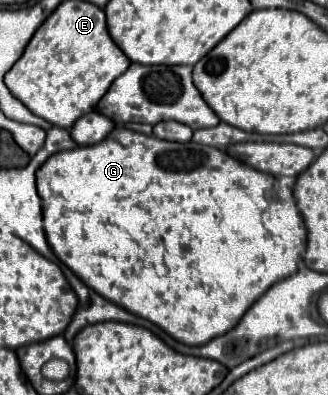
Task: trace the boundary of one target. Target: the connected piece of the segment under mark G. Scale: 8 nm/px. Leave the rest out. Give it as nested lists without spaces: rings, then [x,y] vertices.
[[[115,127],[109,133],[107,141],[87,147],[75,147],[71,151],[61,151],[49,157],[37,171],[37,191],[43,209],[43,231],[49,241],[49,247],[59,257],[59,261],[65,263],[91,289],[95,289],[95,293],[101,293],[101,297],[105,297],[107,301],[123,305],[123,309],[129,309],[129,313],[155,323],[175,341],[185,345],[205,345],[213,337],[219,337],[229,329],[233,329],[237,321],[243,317],[243,313],[271,285],[275,285],[277,281],[289,277],[293,271],[299,269],[301,253],[305,249],[305,225],[299,215],[293,191],[287,185],[279,183],[273,175],[259,173],[257,169],[239,163],[225,151],[219,151],[209,145],[199,145],[193,141],[189,143],[163,141],[157,137],[135,133],[125,127]]]

